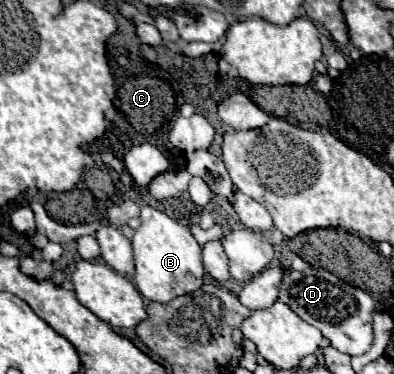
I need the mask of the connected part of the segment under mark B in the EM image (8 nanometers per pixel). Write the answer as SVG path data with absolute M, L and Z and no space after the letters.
M143 207L141 209L141 227L133 237L133 253L135 253L135 287L137 291L149 299L159 303L169 303L175 297L197 291L203 285L205 267L201 261L201 247L187 231L185 225L173 221L165 213Z

